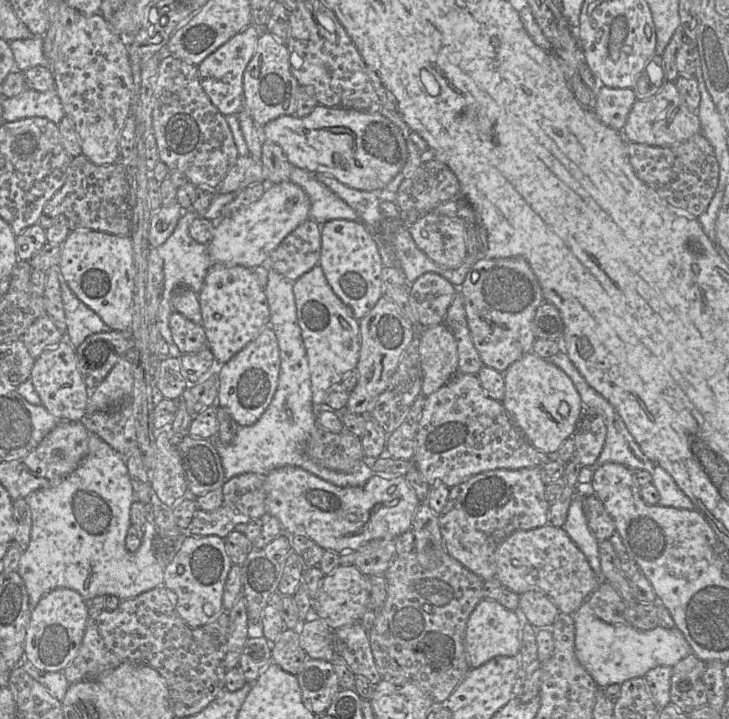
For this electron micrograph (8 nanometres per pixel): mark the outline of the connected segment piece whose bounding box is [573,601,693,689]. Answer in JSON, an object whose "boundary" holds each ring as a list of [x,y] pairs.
{"boundary":[[[584,601],[573,614],[575,624],[575,653],[580,664],[591,675],[599,688],[610,684],[622,684],[627,680],[644,677],[646,673],[658,666],[675,666],[680,660],[693,653],[692,648],[682,632],[677,628],[665,629],[657,626],[651,630],[637,630],[629,624],[609,624],[600,620]]]}

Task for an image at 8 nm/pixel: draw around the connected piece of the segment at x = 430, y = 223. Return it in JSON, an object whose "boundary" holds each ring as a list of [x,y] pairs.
{"boundary":[[[430,211],[421,215],[408,230],[416,246],[438,265],[454,269],[467,256],[465,223],[457,215]]]}

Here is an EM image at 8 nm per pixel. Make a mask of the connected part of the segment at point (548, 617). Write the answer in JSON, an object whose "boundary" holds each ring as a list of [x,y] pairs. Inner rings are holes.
{"boundary":[[[528,591],[520,595],[519,612],[537,630],[551,628],[560,613],[555,603],[538,591]]]}

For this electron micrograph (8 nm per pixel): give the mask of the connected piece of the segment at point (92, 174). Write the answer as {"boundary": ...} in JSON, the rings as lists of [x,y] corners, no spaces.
{"boundary":[[[85,155],[73,157],[64,185],[46,203],[38,223],[48,229],[59,216],[65,216],[71,231],[91,229],[114,235],[130,236],[132,207],[128,174],[122,161],[97,165]]]}

